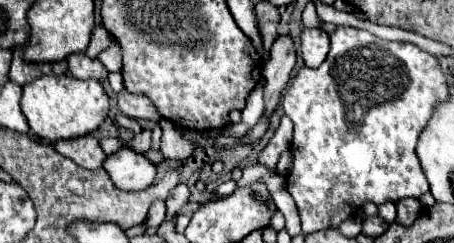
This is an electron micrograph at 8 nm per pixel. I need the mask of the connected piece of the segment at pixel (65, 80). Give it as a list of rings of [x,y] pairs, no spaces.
[[[38,76],[22,88],[22,112],[30,124],[32,134],[46,138],[50,142],[80,138],[94,132],[102,120],[108,116],[108,96],[102,84],[94,78],[78,80],[72,76]]]

